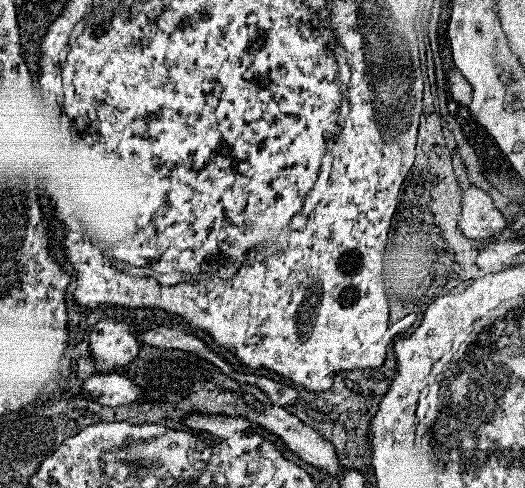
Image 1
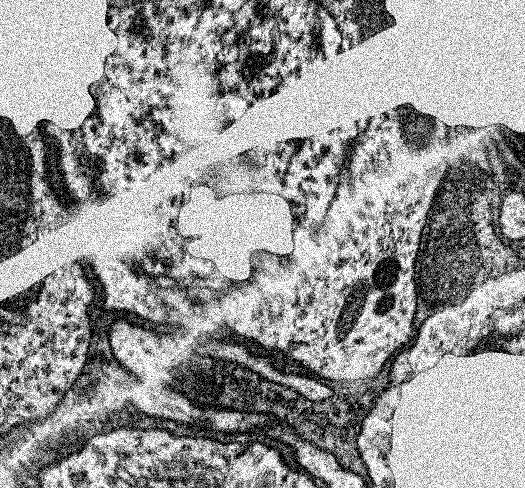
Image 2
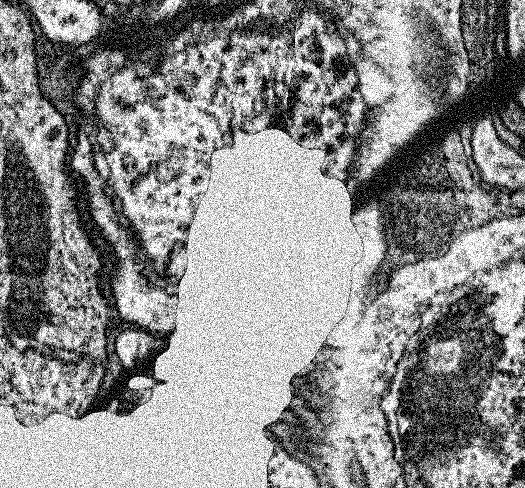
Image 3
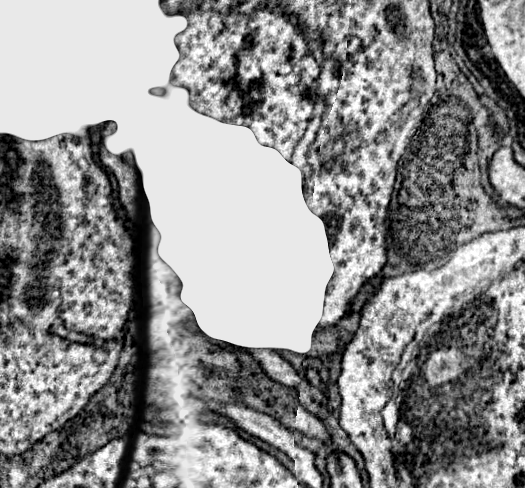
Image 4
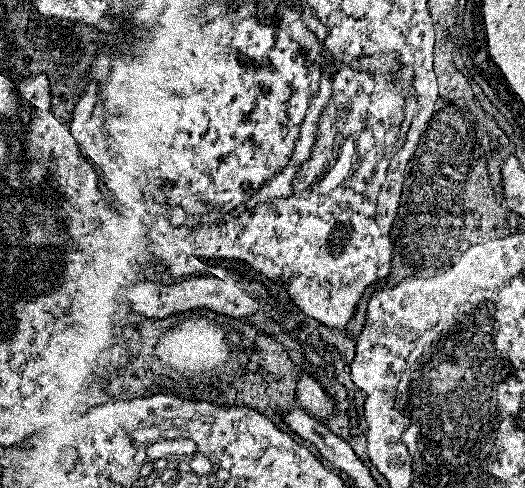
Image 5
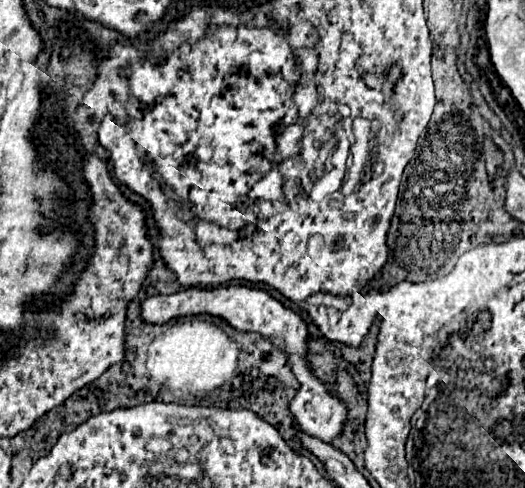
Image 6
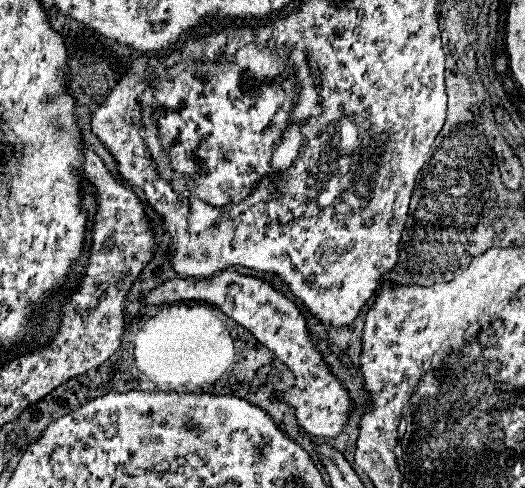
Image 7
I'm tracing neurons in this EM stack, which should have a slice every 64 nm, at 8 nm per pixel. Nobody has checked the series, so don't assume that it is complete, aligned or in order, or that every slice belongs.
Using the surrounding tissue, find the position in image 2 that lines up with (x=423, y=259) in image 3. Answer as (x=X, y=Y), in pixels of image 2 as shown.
(x=445, y=306)

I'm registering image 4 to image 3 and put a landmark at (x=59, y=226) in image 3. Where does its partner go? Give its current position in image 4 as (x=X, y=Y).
(x=79, y=220)

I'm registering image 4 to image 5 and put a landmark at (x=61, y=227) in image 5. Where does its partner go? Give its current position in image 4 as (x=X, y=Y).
(x=79, y=238)

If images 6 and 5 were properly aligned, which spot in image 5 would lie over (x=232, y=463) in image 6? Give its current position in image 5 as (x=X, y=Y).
(x=234, y=451)

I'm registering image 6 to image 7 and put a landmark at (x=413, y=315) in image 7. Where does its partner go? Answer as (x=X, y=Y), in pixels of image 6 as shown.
(x=402, y=306)

